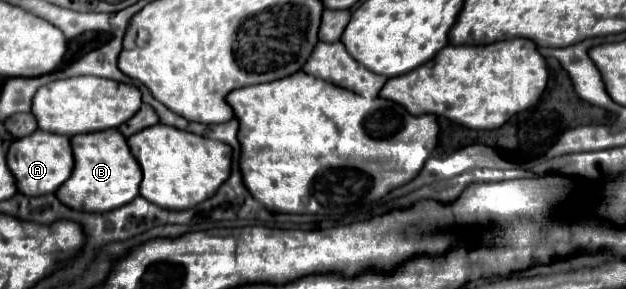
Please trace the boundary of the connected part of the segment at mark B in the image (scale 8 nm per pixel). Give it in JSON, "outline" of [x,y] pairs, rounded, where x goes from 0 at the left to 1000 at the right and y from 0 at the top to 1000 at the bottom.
{"outline":[[[188,443],[121,464],[115,478],[115,512],[121,567],[115,609],[89,657],[96,699],[141,734],[173,734],[211,699],[224,671],[227,588],[220,581],[220,554],[214,554],[201,478],[188,457]]]}

